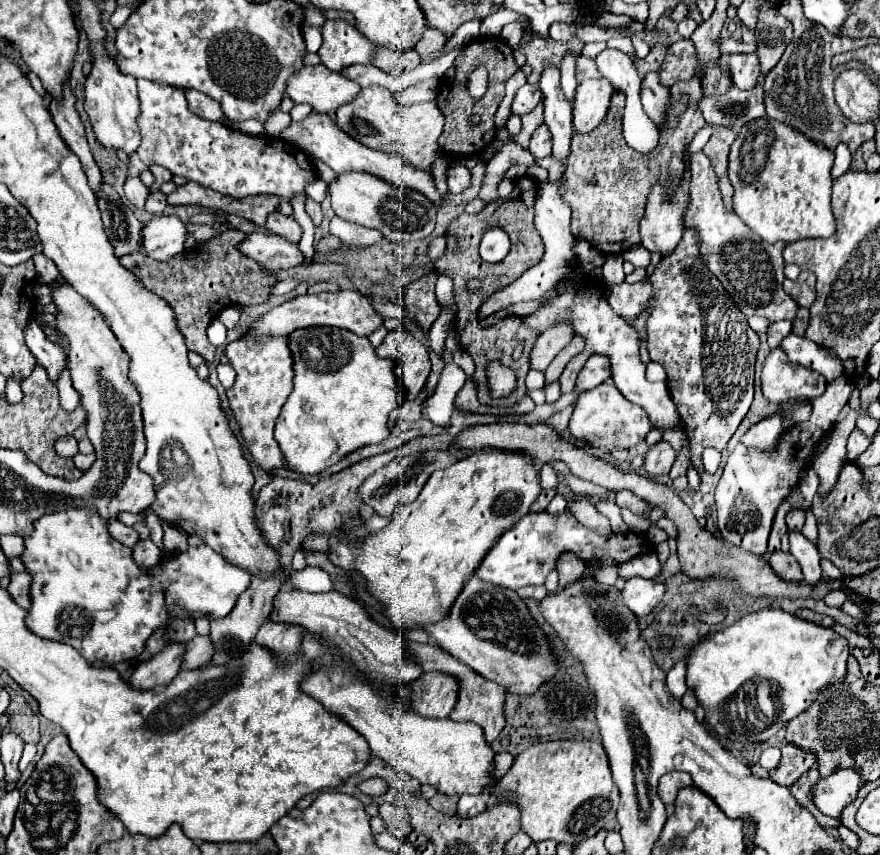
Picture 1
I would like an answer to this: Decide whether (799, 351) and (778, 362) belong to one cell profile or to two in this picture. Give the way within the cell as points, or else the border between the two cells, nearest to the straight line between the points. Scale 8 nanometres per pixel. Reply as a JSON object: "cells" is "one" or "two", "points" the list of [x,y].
{"cells":"two","points":[[780,347],[783,347],[791,362],[818,372],[828,383]]}

